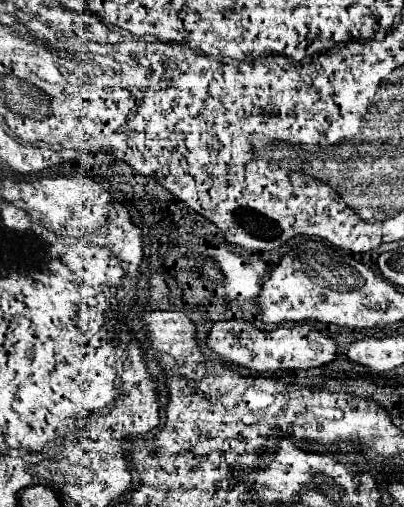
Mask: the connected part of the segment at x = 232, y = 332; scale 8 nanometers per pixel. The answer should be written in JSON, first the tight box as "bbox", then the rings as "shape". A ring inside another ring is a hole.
{"bbox":[207,320,337,372],"shape":[[[227,320],[215,322],[207,346],[223,356],[225,360],[245,366],[255,372],[275,372],[275,370],[297,370],[297,368],[319,368],[333,360],[337,360],[337,346],[335,340],[325,336],[319,328],[301,324],[301,326],[279,326],[275,330],[261,330],[249,320]]]}

